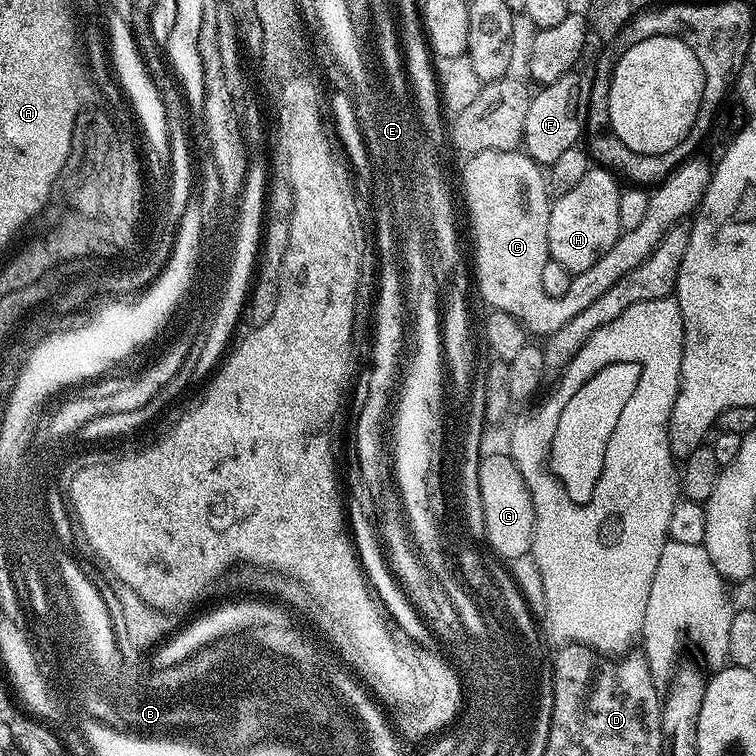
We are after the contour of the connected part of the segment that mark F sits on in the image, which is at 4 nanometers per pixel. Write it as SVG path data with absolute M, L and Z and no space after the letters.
M577 66L567 72L558 82L543 85L533 95L530 110L526 112L526 130L524 131L523 151L527 152L537 164L550 166L558 162L559 156L566 150L581 143L580 135L584 132L584 123L590 111L590 94L594 79L593 69Z

